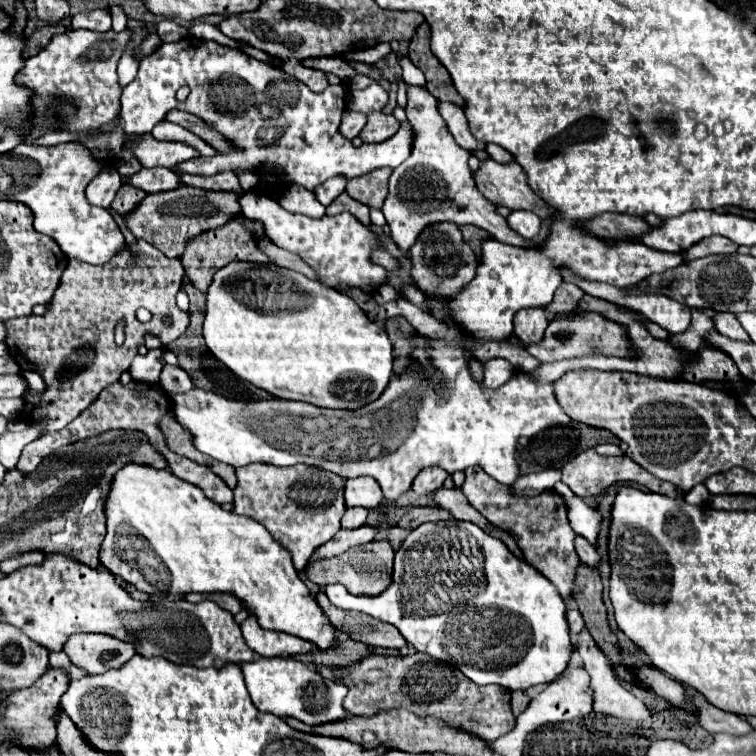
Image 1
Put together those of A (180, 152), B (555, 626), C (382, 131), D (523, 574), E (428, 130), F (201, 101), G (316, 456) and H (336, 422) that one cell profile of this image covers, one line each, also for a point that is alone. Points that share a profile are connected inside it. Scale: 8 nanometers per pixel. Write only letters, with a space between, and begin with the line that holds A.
A
B D
C
E
F
G H

